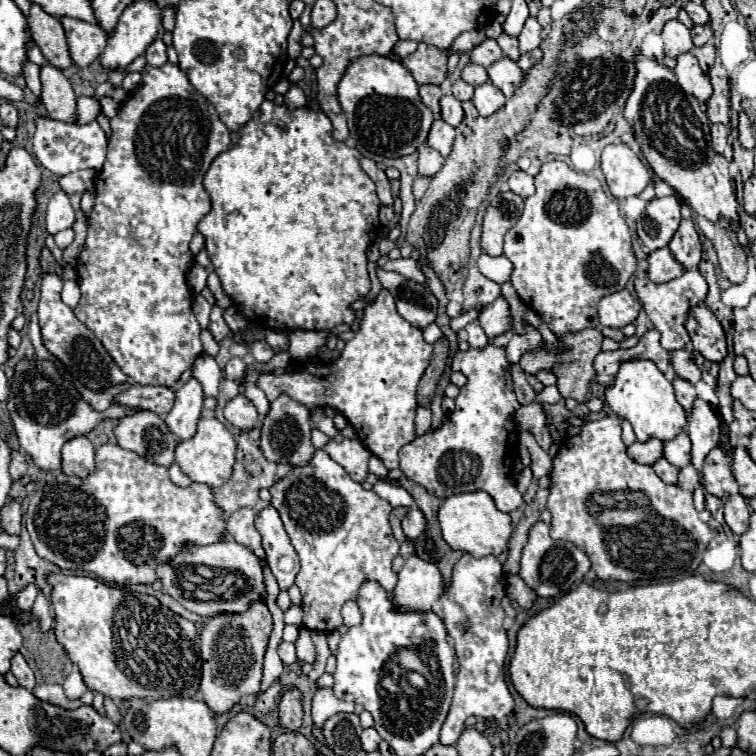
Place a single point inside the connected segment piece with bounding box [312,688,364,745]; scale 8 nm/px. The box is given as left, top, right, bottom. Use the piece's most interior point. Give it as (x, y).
(324, 704)

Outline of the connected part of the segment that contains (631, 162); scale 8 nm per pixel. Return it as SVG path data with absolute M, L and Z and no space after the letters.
M622 142L602 150L602 172L614 198L638 196L650 182L644 162Z

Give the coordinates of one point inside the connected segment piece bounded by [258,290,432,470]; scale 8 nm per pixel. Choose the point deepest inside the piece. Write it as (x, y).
(373, 383)

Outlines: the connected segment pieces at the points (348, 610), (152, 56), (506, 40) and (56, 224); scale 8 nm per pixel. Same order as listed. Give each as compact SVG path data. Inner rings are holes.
M346 602L344 608L342 608L342 618L344 618L346 626L358 626L358 624L362 624L362 614L360 614L358 604L356 602Z
M156 38L148 48L146 48L146 62L150 66L162 66L166 62L166 46L162 42L162 38Z
M500 34L498 38L498 46L502 48L502 52L512 58L512 60L518 60L520 58L520 52L518 52L518 40L508 36L508 34Z
M60 190L58 194L54 194L50 198L48 212L46 212L46 230L48 230L48 234L54 236L66 228L72 228L74 222L76 222L76 212L70 206L68 194Z

